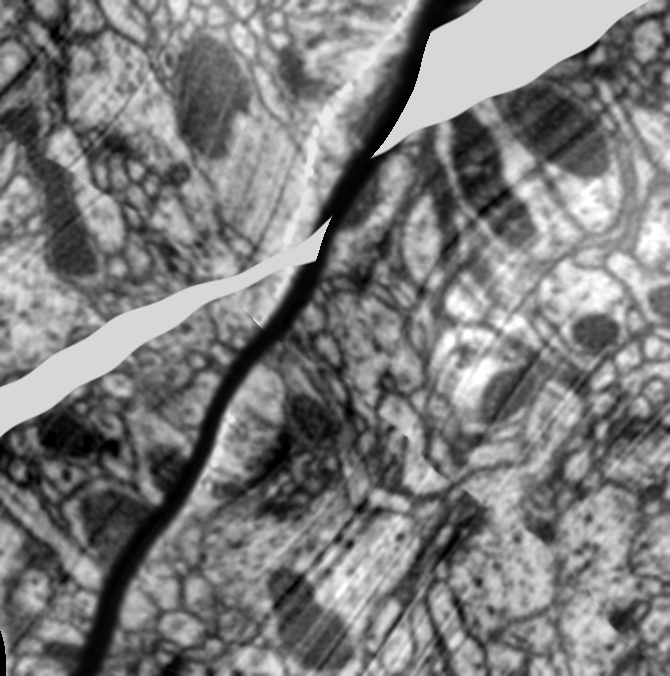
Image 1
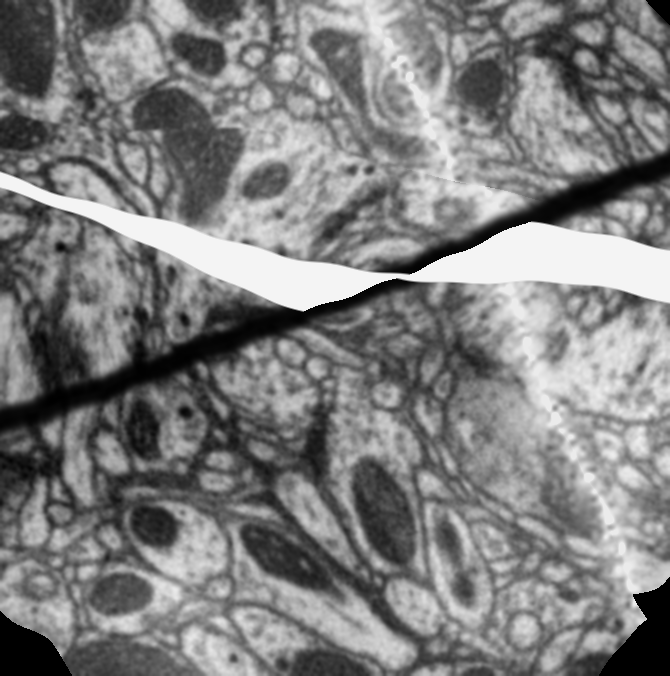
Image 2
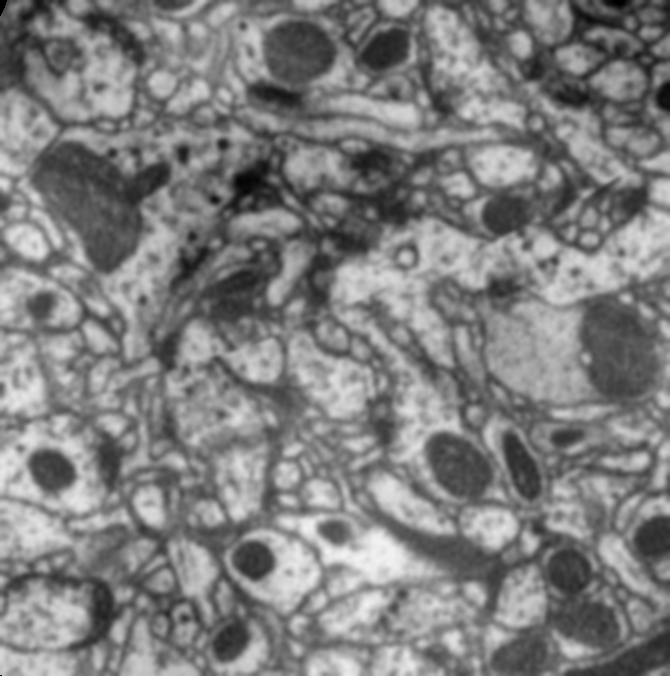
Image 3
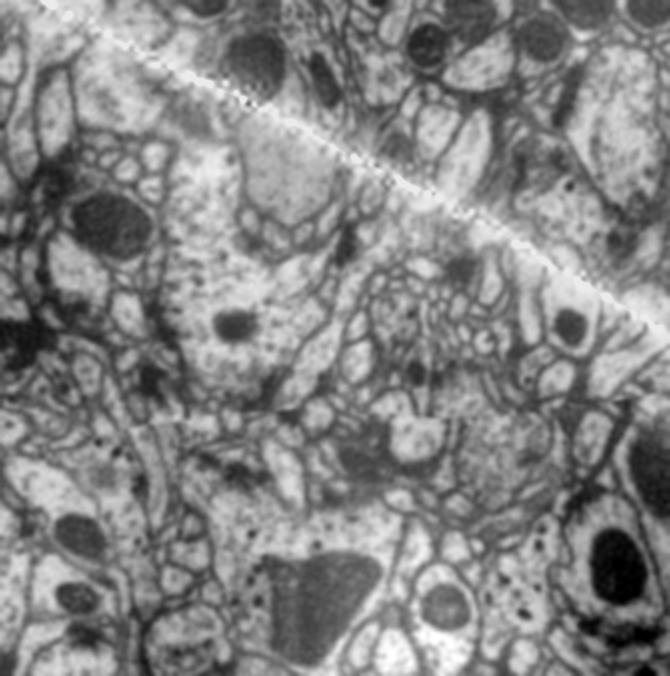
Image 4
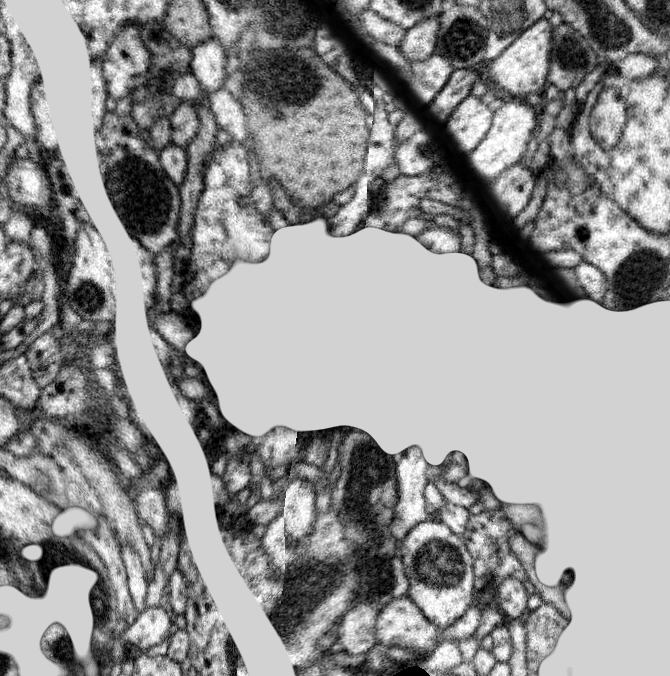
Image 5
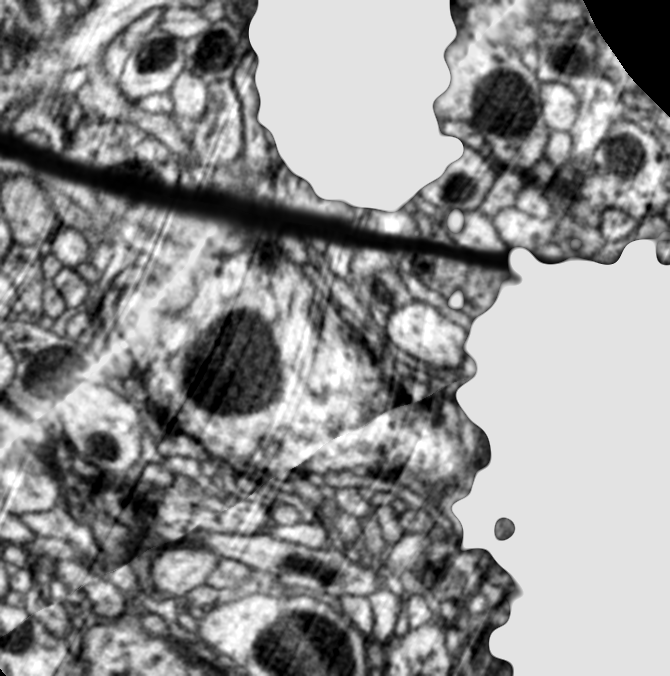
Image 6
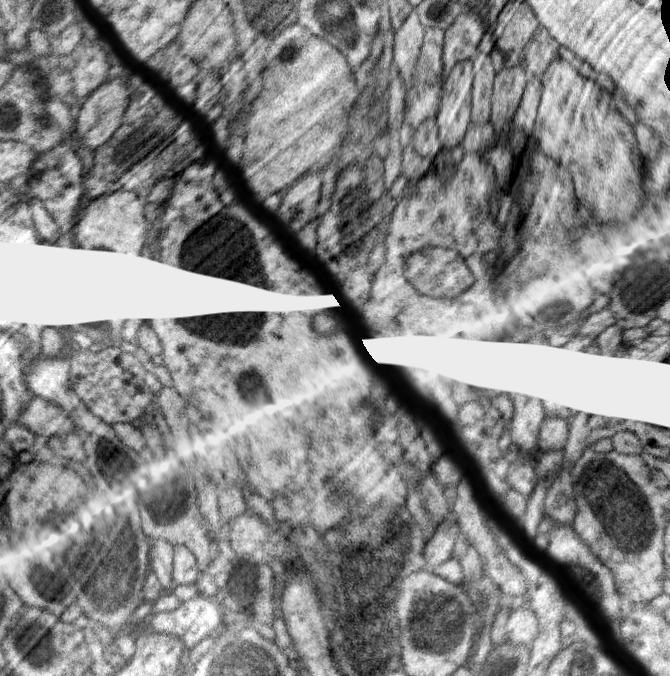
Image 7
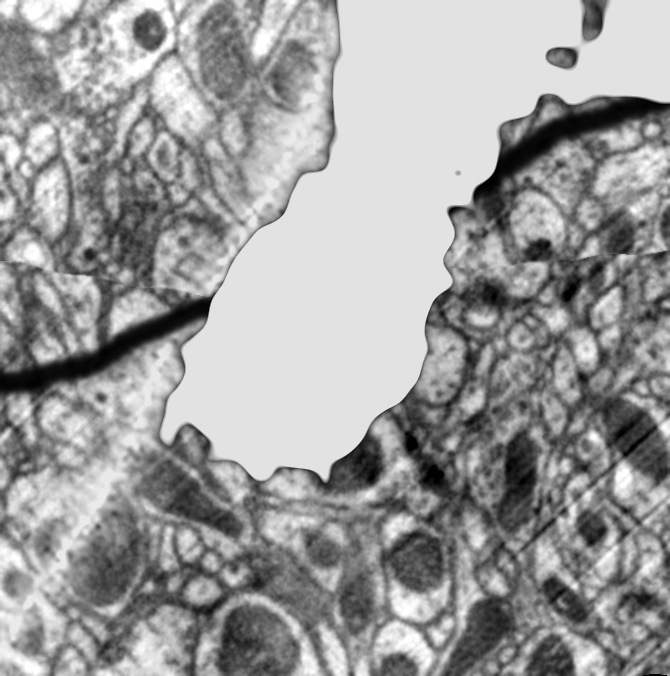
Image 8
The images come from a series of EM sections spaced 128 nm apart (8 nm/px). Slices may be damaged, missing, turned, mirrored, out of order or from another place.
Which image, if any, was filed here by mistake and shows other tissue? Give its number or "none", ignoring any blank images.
none

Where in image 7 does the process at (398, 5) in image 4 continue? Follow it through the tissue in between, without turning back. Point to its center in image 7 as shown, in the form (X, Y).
(408, 41)

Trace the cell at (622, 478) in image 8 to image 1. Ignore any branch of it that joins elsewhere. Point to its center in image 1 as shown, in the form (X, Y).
(664, 550)

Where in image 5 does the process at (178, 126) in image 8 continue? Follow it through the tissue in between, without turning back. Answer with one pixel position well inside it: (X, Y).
(187, 21)

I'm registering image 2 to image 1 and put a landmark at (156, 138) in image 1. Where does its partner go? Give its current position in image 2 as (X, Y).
(583, 357)

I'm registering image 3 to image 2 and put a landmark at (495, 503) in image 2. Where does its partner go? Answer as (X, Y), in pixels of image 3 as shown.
(547, 402)

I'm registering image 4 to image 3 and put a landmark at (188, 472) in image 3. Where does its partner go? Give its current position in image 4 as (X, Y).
(551, 425)

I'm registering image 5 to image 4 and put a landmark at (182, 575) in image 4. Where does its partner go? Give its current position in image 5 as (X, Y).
(158, 627)

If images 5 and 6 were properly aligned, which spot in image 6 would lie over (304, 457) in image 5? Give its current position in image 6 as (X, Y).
(412, 451)

